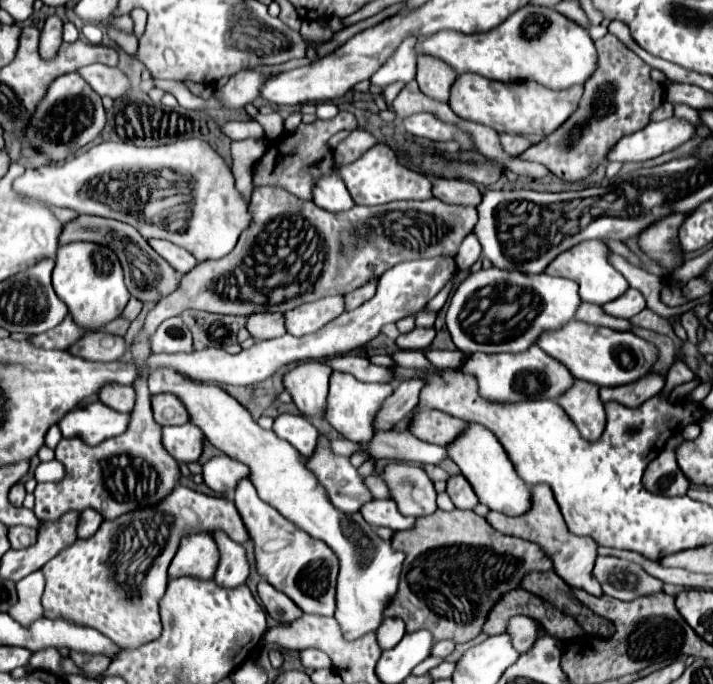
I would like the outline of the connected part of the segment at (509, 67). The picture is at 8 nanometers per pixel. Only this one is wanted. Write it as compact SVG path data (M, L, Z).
M541 5L521 7L505 23L487 33L435 33L419 41L415 51L443 59L459 75L477 73L493 81L535 79L537 83L551 89L567 89L575 83L585 83L597 67L597 51L587 29L557 13L555 9Z

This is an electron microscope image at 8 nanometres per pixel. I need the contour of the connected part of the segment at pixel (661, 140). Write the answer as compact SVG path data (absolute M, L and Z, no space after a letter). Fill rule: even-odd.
M669 117L649 123L645 129L623 137L607 155L609 161L647 161L661 153L673 151L695 137L695 125L687 119Z

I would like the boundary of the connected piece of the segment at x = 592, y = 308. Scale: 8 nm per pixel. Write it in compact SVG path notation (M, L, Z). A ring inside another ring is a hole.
M581 303L577 307L577 313L575 313L575 319L579 321L585 321L585 323L591 323L591 325L605 325L605 327L611 327L611 329L621 329L621 331L629 331L631 329L631 323L625 321L625 319L617 319L617 317L611 317L607 315L601 307L593 305L593 303Z

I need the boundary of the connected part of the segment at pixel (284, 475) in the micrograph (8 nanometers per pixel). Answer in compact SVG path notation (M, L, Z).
M157 369L149 373L149 391L151 395L177 395L177 399L181 399L185 409L189 411L189 423L197 425L203 431L205 439L219 451L223 451L231 459L245 463L251 469L251 483L265 503L275 507L299 529L307 531L315 539L325 541L335 551L341 563L341 571L337 579L337 611L333 617L337 619L345 639L359 639L365 633L377 631L383 621L383 609L397 593L405 555L401 551L395 551L387 541L381 541L375 535L373 527L365 523L359 513L345 515L337 511L327 499L325 489L301 461L299 451L287 441L279 439L273 431L261 429L253 421L251 413L219 385L185 379L173 369Z

